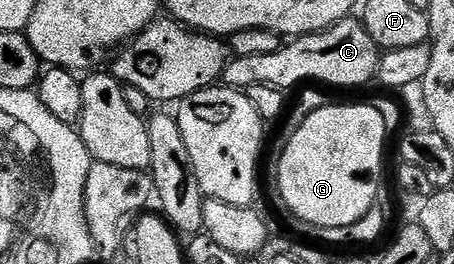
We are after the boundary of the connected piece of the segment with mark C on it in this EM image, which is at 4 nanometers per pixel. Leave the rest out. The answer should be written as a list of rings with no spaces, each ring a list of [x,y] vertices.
[[[354,17],[341,19],[326,31],[314,35],[304,35],[279,46],[276,53],[264,57],[234,57],[226,64],[221,82],[235,89],[245,89],[252,85],[272,85],[291,89],[297,83],[315,79],[315,84],[331,83],[334,87],[362,87],[378,74],[380,48],[368,37],[368,29]]]

